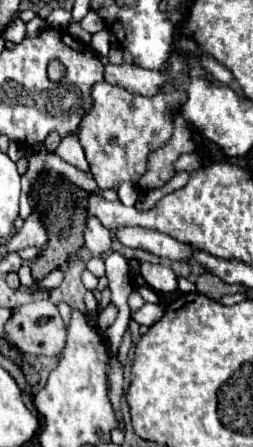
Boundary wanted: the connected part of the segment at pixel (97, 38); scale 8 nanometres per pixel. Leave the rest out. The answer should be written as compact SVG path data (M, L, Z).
M101 30L101 32L93 34L89 46L97 56L107 56L107 52L109 52L109 32Z

